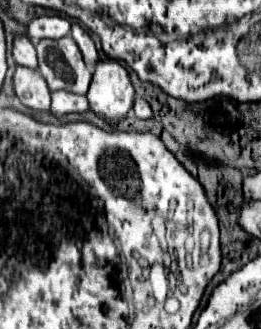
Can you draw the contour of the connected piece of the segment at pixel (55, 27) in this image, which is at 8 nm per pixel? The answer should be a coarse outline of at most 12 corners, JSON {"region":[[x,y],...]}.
{"region":[[37,16],[27,34],[33,44],[51,38],[59,40],[71,30],[63,16]]}

